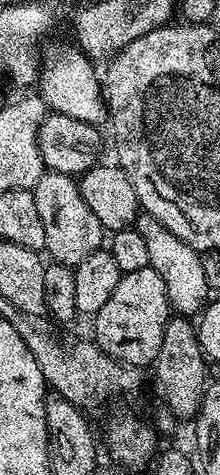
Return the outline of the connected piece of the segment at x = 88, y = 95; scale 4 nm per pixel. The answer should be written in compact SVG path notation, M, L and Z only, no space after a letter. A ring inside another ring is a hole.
M74 44L71 45L55 45L44 57L42 54L37 93L43 98L50 112L70 115L72 119L81 119L81 123L98 126L105 117L100 74L97 69L95 73L94 67L91 66L94 65L92 58Z

